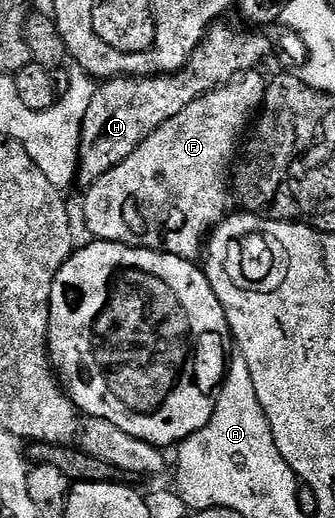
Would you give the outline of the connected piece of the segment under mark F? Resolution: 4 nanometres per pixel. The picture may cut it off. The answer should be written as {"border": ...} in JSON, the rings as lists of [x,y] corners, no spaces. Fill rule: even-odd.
{"border":[[[249,72],[229,82],[228,85],[221,86],[218,90],[212,90],[210,93],[202,95],[194,104],[190,104],[182,112],[178,112],[178,116],[174,116],[169,122],[162,124],[162,128],[158,128],[136,151],[130,156],[126,156],[126,160],[122,160],[114,168],[110,168],[110,172],[106,172],[94,185],[87,187],[85,194],[88,195],[84,198],[84,222],[88,225],[89,232],[92,233],[91,237],[101,242],[117,242],[123,246],[136,246],[139,250],[159,250],[162,254],[173,254],[179,258],[187,258],[189,260],[199,259],[198,256],[200,254],[201,257],[202,247],[205,245],[210,231],[219,226],[229,213],[230,170],[228,174],[228,165],[231,164],[232,157],[234,157],[233,162],[237,157],[238,147],[241,145],[242,139],[249,129],[250,121],[248,122],[248,117],[250,117],[251,114],[253,117],[254,111],[264,101],[265,85],[266,78],[263,78],[260,72]]]}

